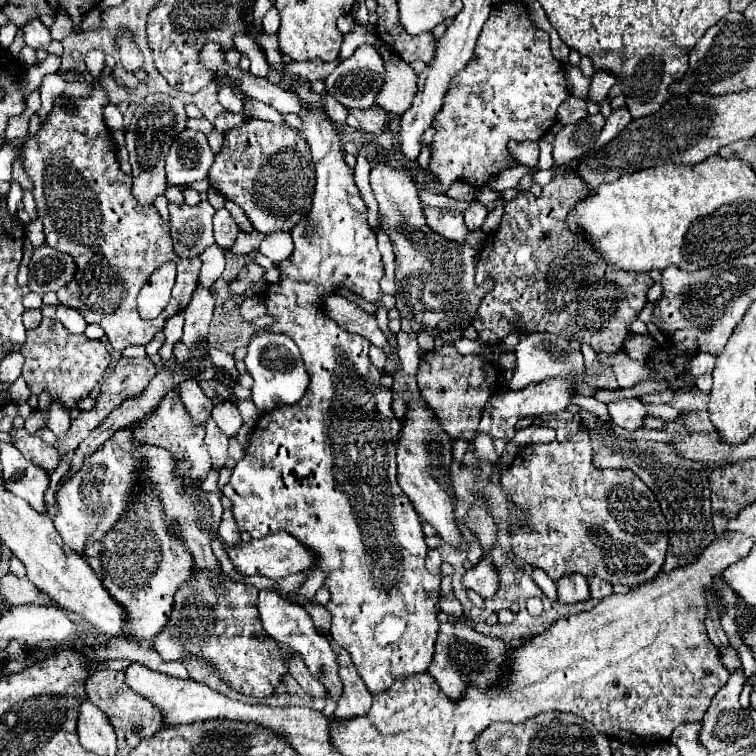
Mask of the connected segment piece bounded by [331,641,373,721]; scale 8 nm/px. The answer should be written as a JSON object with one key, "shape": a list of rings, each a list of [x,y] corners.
{"shape":[[[335,641],[331,643],[333,651],[339,655],[339,675],[341,675],[341,681],[343,681],[343,697],[339,699],[337,703],[337,709],[335,709],[335,721],[349,721],[349,719],[355,719],[357,715],[367,715],[369,709],[371,709],[371,699],[373,695],[369,693],[369,689],[363,685],[363,679],[359,677],[349,653],[339,647]]]}

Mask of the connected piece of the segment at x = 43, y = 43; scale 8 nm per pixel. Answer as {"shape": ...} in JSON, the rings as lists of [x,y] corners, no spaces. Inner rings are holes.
{"shape":[[[39,19],[29,21],[29,23],[23,27],[23,31],[25,31],[25,43],[27,43],[31,49],[35,49],[35,51],[47,49],[47,45],[51,43],[49,27],[45,27]]]}

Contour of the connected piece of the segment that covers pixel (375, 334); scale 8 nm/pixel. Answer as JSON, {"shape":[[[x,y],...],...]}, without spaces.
{"shape":[[[331,293],[331,295],[323,297],[323,315],[331,317],[341,329],[357,333],[357,335],[363,335],[373,345],[383,347],[387,355],[391,353],[391,347],[387,345],[387,339],[381,333],[375,317],[365,313],[361,307],[357,307],[351,301],[347,301],[339,293]]]}

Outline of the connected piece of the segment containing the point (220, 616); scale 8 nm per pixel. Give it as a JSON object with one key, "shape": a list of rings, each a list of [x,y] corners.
{"shape":[[[195,573],[185,585],[179,587],[179,593],[175,595],[175,607],[169,625],[153,639],[155,651],[161,655],[163,661],[183,661],[185,655],[199,655],[209,663],[215,665],[220,677],[223,677],[233,689],[245,695],[253,697],[265,697],[271,695],[279,683],[279,679],[287,673],[283,665],[283,657],[287,655],[285,649],[279,647],[279,643],[261,627],[259,613],[257,613],[257,589],[245,583],[233,583],[227,577],[223,577],[223,583],[219,589],[213,587],[209,577],[205,573]]]}

